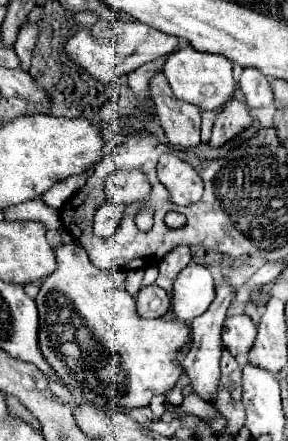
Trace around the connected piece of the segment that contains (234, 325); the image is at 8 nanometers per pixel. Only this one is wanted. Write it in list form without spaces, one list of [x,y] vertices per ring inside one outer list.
[[[247,314],[227,316],[227,320],[223,324],[223,346],[233,356],[239,356],[239,354],[245,354],[247,350],[251,350],[255,336],[257,336],[257,328]]]

